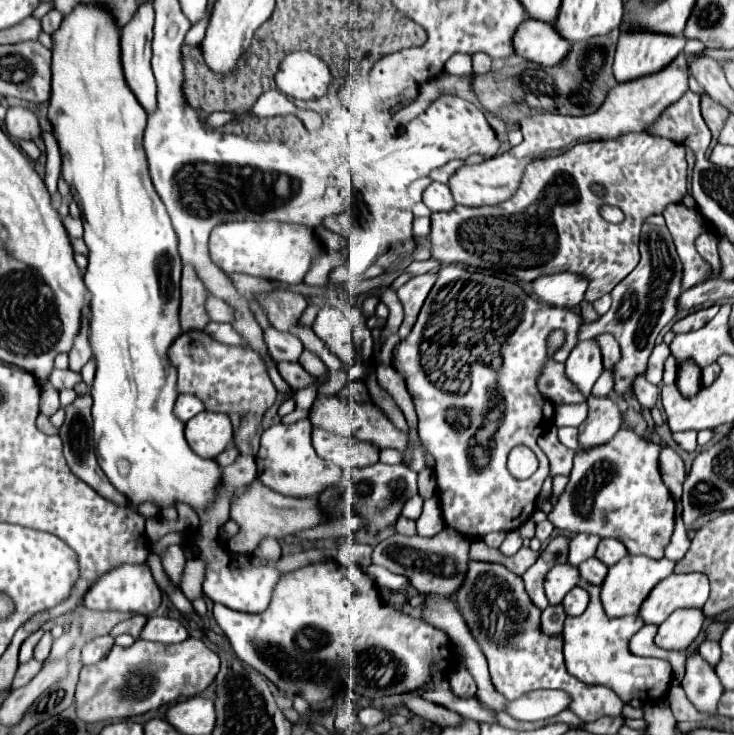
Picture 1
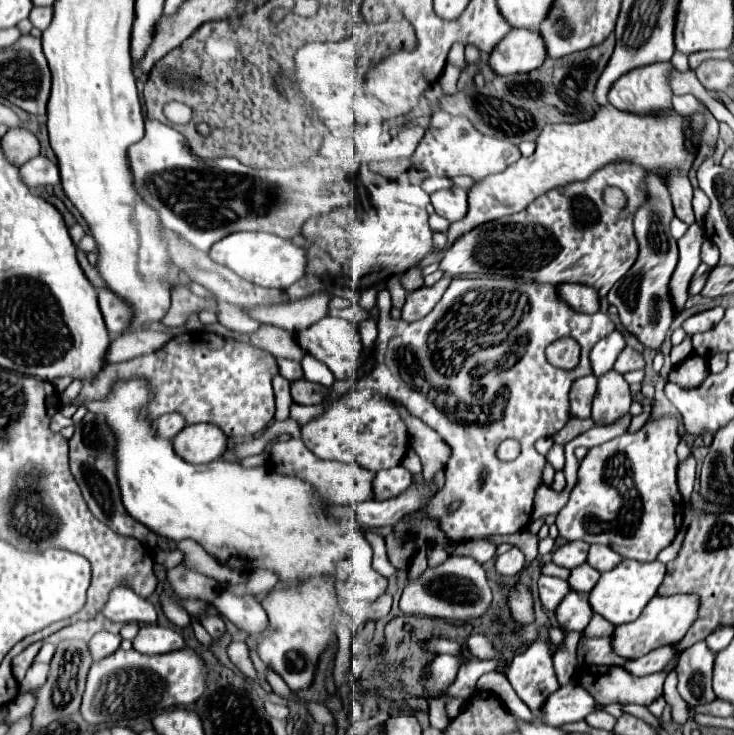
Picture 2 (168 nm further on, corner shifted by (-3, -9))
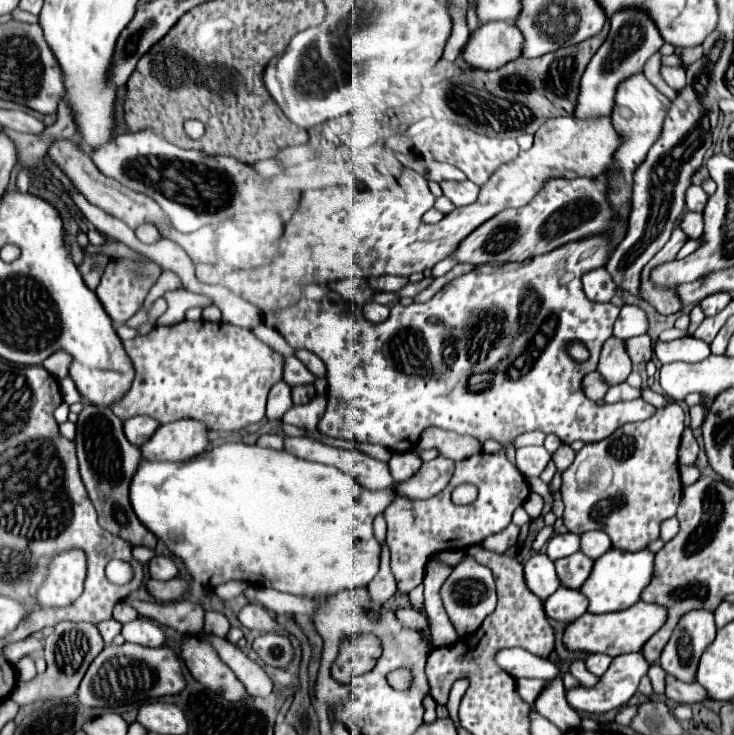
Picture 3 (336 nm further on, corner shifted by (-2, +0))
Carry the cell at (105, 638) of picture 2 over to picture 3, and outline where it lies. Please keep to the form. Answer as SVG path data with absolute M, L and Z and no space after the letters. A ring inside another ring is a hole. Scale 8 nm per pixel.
M108 619L108 621L100 621L100 623L98 623L98 629L100 629L100 633L102 633L104 643L108 645L108 643L112 643L112 639L120 633L122 625L120 625L116 619Z

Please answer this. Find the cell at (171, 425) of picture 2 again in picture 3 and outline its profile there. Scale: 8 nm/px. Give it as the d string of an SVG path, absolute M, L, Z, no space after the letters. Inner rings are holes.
M146 415L132 417L132 419L124 421L124 435L136 447L142 447L154 435L156 429L158 429L158 421L150 419Z

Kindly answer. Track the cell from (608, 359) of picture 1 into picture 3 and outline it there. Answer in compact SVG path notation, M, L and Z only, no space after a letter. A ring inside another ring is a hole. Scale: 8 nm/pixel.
M638 335L638 337L626 341L626 349L628 349L628 355L630 355L634 365L642 363L642 361L650 361L650 357L652 357L652 339L648 335Z

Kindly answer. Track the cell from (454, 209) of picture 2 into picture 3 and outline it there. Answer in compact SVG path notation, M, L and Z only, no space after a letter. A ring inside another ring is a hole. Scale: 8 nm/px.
M442 181L440 183L444 195L456 205L470 205L476 201L478 197L478 185L474 185L472 181Z

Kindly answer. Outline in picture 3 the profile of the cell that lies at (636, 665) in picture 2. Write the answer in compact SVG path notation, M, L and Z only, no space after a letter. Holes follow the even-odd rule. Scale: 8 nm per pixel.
M626 653L626 655L618 655L612 659L608 671L602 675L602 679L594 685L594 687L576 687L576 689L568 689L566 691L566 699L568 703L576 709L576 711L582 711L582 713L606 713L606 711L612 711L612 709L618 709L626 705L632 695L636 693L638 689L638 683L642 679L642 675L646 675L648 671L648 663L646 659L642 659L640 653Z

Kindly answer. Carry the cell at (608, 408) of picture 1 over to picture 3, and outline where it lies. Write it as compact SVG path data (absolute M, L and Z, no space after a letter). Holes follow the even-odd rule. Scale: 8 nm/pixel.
M610 337L602 347L598 373L604 375L604 379L610 385L618 385L626 381L630 371L632 371L632 361L626 353L626 341Z

